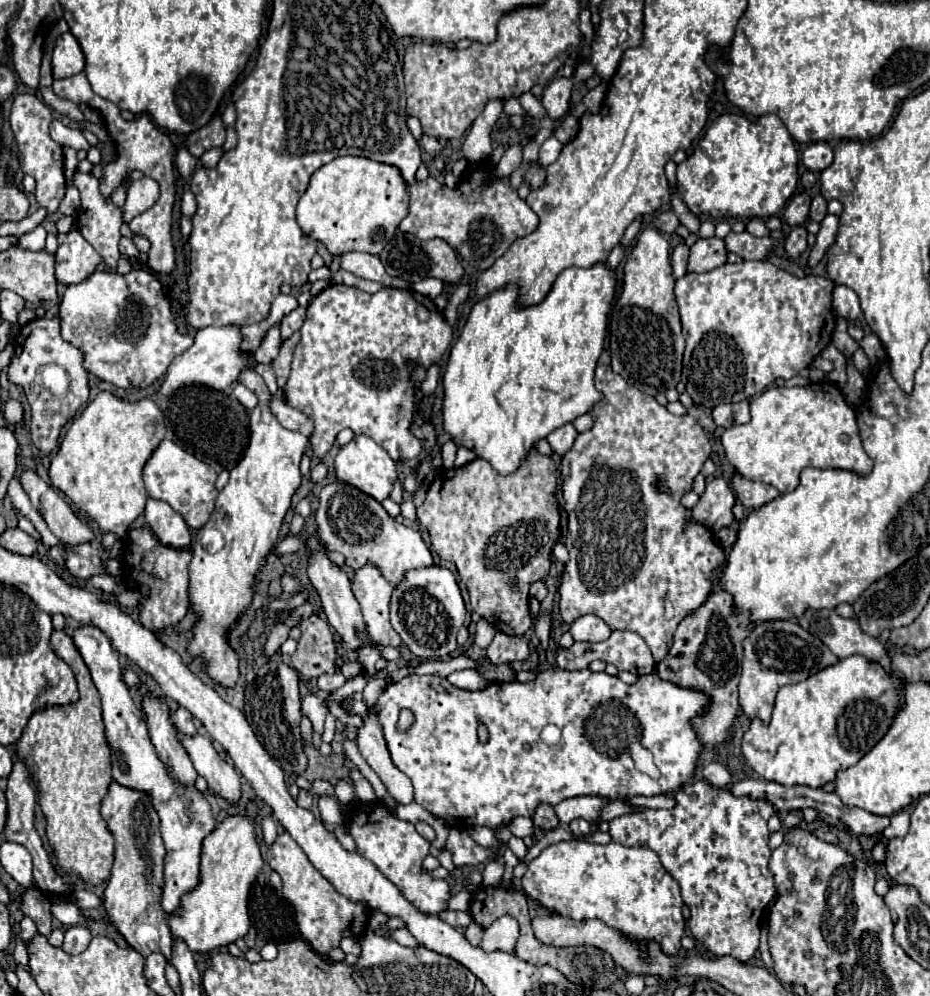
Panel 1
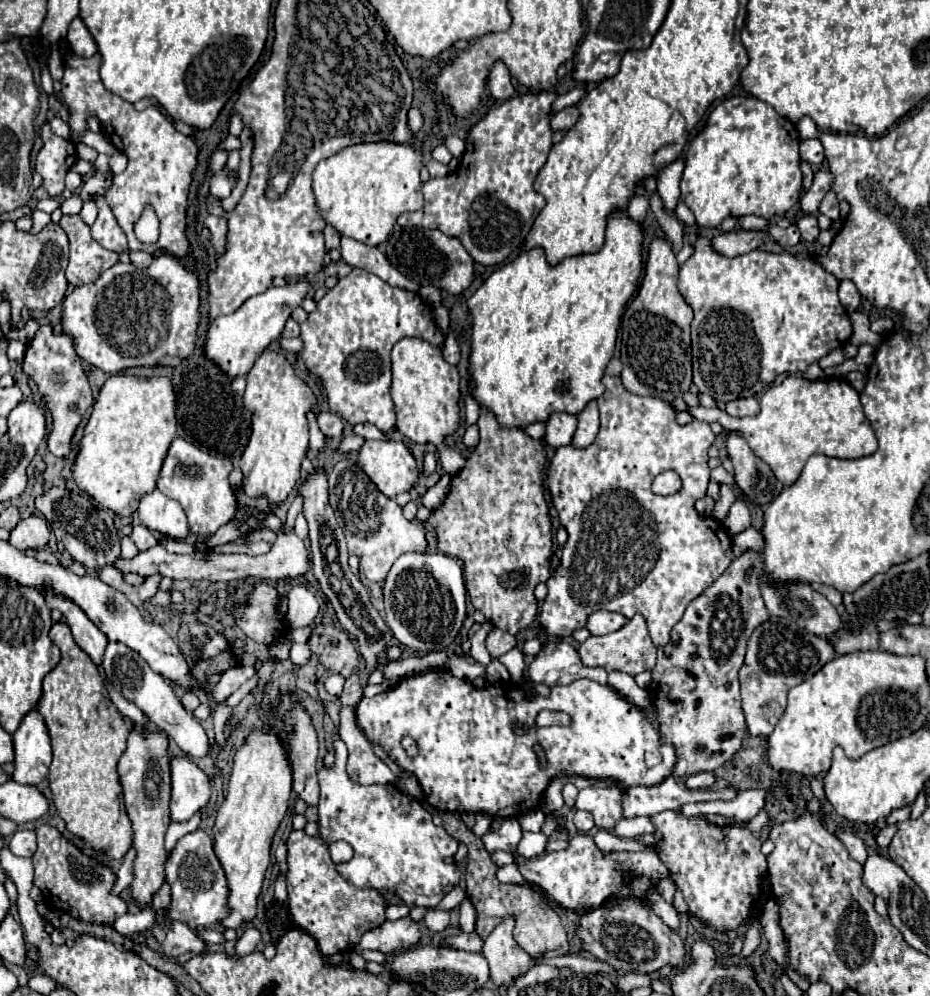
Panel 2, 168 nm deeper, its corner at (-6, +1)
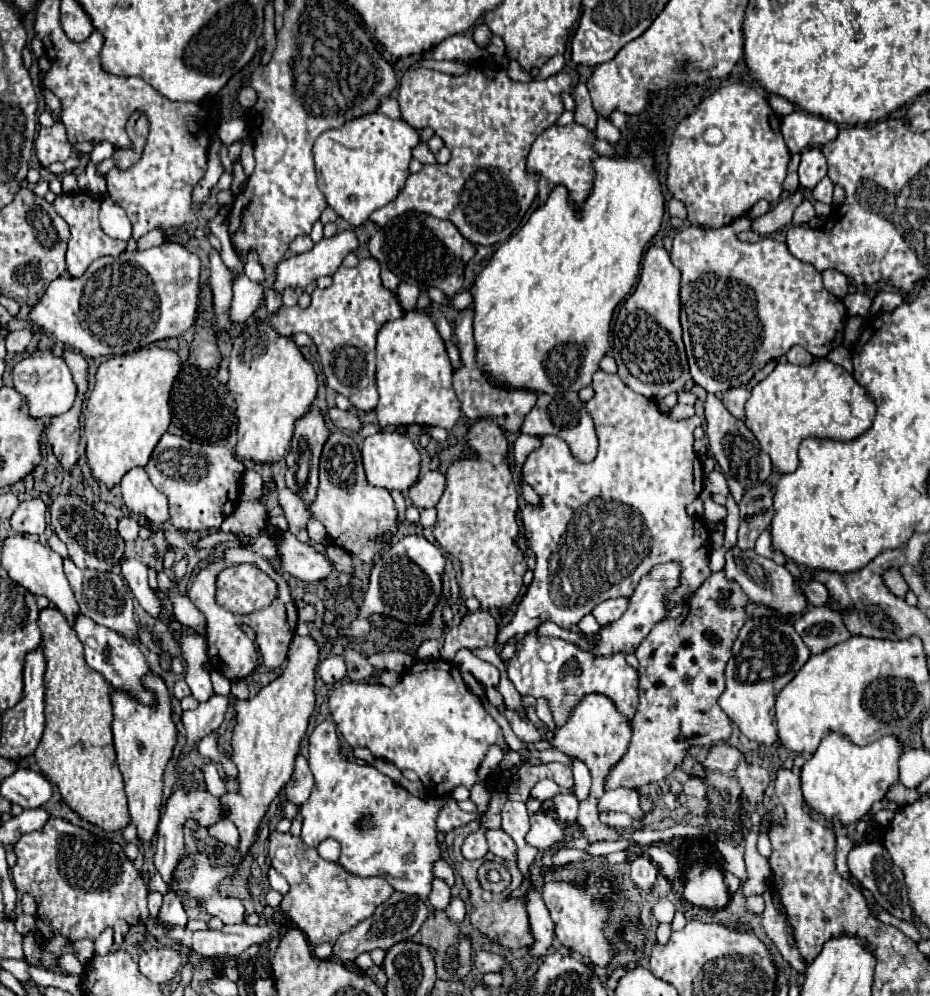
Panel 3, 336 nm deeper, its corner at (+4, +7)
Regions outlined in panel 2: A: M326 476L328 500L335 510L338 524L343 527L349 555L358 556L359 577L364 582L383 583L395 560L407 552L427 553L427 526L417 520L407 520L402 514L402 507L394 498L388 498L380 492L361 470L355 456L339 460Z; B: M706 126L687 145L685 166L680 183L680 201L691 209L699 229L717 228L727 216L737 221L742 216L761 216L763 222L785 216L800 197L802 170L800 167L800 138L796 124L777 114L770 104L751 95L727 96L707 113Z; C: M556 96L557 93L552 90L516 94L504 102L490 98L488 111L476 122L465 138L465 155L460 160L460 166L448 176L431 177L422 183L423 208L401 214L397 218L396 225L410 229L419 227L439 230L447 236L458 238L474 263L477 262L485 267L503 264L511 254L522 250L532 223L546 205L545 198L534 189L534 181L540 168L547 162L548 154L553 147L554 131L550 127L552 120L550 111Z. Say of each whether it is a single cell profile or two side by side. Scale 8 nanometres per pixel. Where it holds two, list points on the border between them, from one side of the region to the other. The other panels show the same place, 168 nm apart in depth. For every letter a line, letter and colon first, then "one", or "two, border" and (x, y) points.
A: one
B: one
C: one

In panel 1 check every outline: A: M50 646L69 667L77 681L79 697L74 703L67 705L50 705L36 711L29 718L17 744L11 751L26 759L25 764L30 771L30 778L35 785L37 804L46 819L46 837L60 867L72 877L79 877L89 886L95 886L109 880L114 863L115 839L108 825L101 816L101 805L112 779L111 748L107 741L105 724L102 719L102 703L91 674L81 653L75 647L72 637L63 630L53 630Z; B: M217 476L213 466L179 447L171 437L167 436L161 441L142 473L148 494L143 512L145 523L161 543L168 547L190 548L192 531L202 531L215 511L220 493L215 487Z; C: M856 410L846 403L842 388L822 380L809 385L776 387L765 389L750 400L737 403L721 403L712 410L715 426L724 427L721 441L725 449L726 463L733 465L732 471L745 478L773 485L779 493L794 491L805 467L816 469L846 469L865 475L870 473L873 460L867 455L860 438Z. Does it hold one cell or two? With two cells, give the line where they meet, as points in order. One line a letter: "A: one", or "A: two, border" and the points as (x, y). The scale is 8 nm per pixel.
A: one
B: two, border (148, 496), (166, 501), (182, 516), (184, 522), (192, 530)
C: two, border (750, 400), (749, 419), (742, 424), (725, 428)

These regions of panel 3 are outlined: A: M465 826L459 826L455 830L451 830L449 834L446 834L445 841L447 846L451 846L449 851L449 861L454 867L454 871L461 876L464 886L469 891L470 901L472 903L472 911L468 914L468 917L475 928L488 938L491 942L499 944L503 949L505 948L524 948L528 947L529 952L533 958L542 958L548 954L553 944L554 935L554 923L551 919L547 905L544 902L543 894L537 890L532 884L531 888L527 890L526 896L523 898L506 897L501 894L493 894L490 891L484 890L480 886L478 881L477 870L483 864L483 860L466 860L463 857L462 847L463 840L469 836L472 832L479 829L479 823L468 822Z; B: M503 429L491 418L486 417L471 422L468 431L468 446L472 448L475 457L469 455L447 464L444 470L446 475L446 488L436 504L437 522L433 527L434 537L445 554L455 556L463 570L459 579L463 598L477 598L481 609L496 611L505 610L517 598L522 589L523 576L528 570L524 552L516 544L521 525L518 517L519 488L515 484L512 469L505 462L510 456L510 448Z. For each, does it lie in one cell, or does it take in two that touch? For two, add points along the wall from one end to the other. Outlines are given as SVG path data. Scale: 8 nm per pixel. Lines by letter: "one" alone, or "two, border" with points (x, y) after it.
A: two, border (524, 897), (528, 918), (528, 931), (532, 937), (532, 942), (528, 947)
B: one

